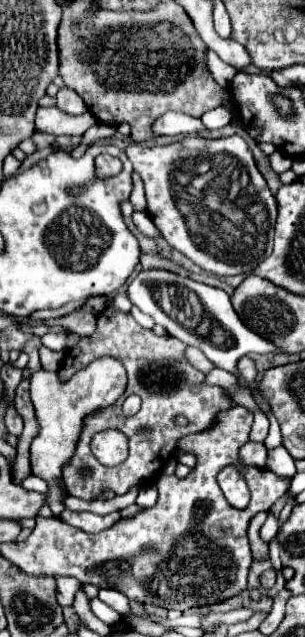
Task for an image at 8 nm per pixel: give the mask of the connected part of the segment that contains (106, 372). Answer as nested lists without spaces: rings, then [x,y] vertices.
[[[115,358],[93,360],[87,368],[79,370],[69,382],[59,382],[57,372],[39,370],[30,378],[30,398],[39,424],[39,434],[31,442],[31,472],[49,482],[49,506],[55,516],[59,516],[65,506],[61,504],[63,492],[57,488],[57,478],[61,476],[61,466],[71,460],[75,452],[75,442],[81,432],[83,418],[93,410],[111,406],[123,392],[127,384],[125,368]]]

